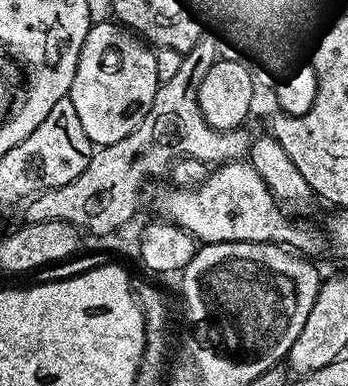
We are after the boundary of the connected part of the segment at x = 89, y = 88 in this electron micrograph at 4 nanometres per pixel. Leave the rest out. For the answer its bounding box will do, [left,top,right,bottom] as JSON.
[67,20,159,147]

